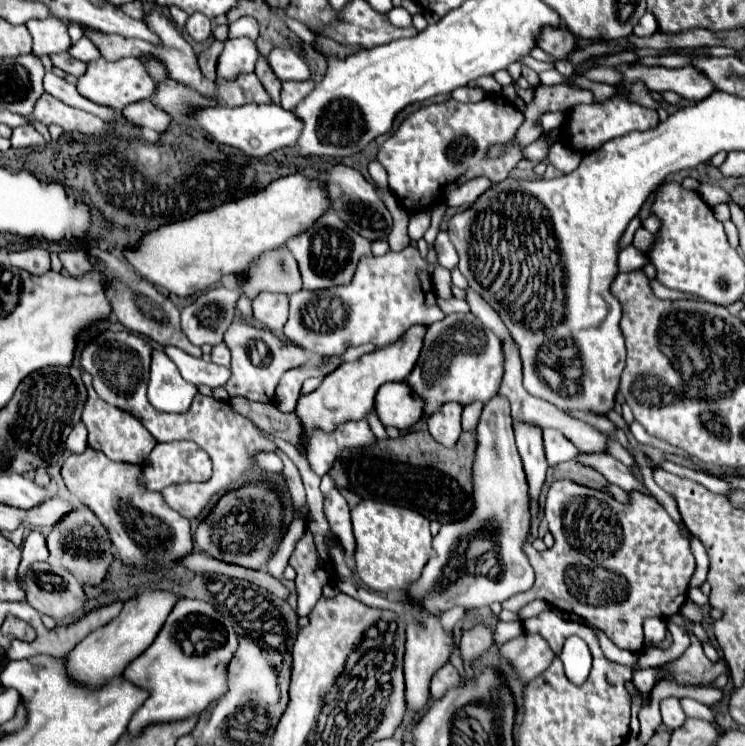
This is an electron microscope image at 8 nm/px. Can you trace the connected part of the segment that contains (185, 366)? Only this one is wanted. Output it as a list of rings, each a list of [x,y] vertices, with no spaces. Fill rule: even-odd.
[[[163,346],[163,350],[177,364],[183,378],[195,386],[207,384],[209,388],[215,388],[215,386],[223,386],[231,378],[229,368],[217,366],[213,362],[205,362],[203,358],[193,358],[175,346]]]

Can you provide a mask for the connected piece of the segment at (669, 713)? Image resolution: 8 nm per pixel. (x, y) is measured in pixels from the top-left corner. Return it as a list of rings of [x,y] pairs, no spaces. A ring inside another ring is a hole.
[[[679,698],[661,700],[661,716],[663,716],[663,724],[669,730],[679,728],[683,724],[683,720],[685,720],[685,714],[683,714],[683,708],[679,704]]]

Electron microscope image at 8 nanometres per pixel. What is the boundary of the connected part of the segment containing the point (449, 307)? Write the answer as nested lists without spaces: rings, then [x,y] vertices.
[[[451,298],[451,300],[439,300],[439,308],[445,312],[445,314],[451,314],[451,312],[469,312],[469,304],[465,300],[459,300],[459,298]]]

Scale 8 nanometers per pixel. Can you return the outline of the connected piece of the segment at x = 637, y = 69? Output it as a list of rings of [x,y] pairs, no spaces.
[[[623,66],[623,82],[633,82],[633,80],[643,80],[651,90],[665,92],[673,90],[681,94],[687,100],[703,100],[707,98],[715,88],[703,72],[699,72],[695,66],[685,66],[685,68],[663,68],[663,66]]]

